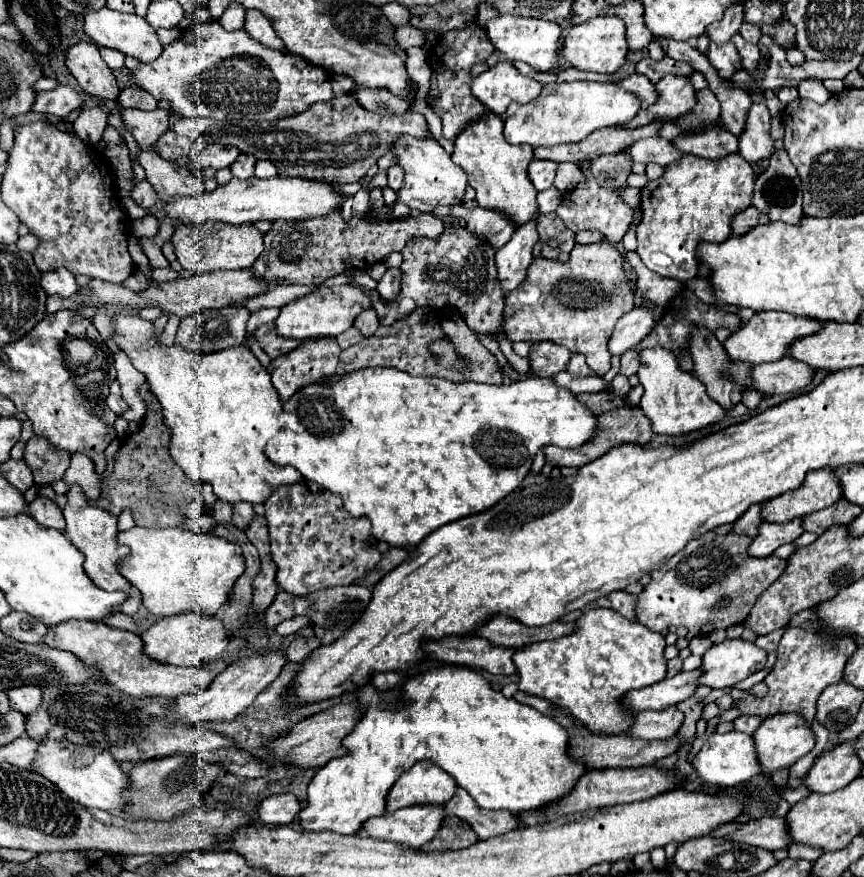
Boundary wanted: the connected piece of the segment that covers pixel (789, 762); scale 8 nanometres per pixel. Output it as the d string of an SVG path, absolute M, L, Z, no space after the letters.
M775 714L763 720L763 724L753 734L757 744L757 756L761 762L761 768L765 774L771 774L779 768L791 768L801 756L813 750L815 746L815 734L805 722L801 714Z

